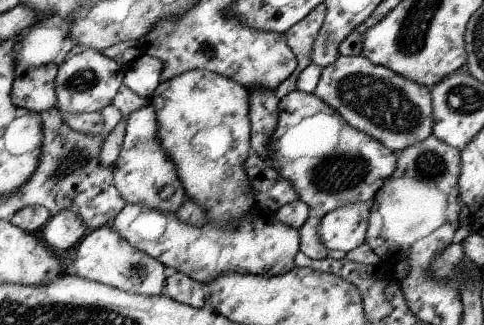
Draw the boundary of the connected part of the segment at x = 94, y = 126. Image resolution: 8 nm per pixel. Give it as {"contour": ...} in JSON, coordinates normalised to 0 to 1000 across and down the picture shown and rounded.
{"contour":[[[231,320],[190,351],[128,351],[128,375],[153,406],[186,418],[186,425],[207,418],[215,431],[248,369],[252,369],[252,351]]]}

